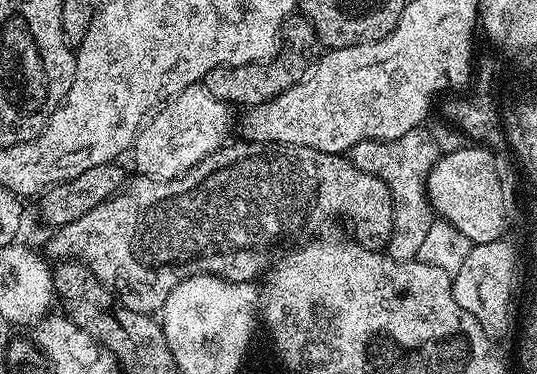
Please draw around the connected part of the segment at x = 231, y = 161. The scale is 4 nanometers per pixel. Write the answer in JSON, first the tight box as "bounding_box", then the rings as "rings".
{"bounding_box":[49,140,393,315],"rings":[[[244,140],[235,142],[220,146],[215,152],[211,152],[211,156],[199,160],[199,164],[195,164],[195,168],[191,168],[178,178],[155,180],[144,176],[134,177],[134,182],[132,179],[117,195],[108,198],[103,204],[99,204],[99,208],[91,208],[91,212],[79,216],[79,220],[75,220],[71,224],[56,227],[54,234],[57,235],[49,242],[49,250],[54,254],[54,259],[81,262],[87,268],[91,268],[93,275],[104,286],[113,291],[116,301],[120,305],[125,306],[131,312],[156,315],[160,311],[161,305],[167,300],[167,296],[171,296],[171,288],[175,288],[175,284],[187,280],[193,274],[214,274],[216,278],[225,278],[228,282],[252,283],[254,280],[260,279],[268,271],[275,258],[275,253],[273,254],[273,250],[269,246],[277,246],[284,238],[297,238],[300,234],[316,235],[318,233],[316,230],[324,222],[331,221],[332,218],[342,218],[353,229],[352,237],[363,246],[377,248],[388,243],[393,231],[391,192],[387,188],[387,184],[383,180],[379,180],[379,176],[360,170],[353,163],[352,157],[345,154],[328,154],[327,152],[319,152],[315,148],[303,148],[302,146],[274,146],[267,142],[247,142]]]}

